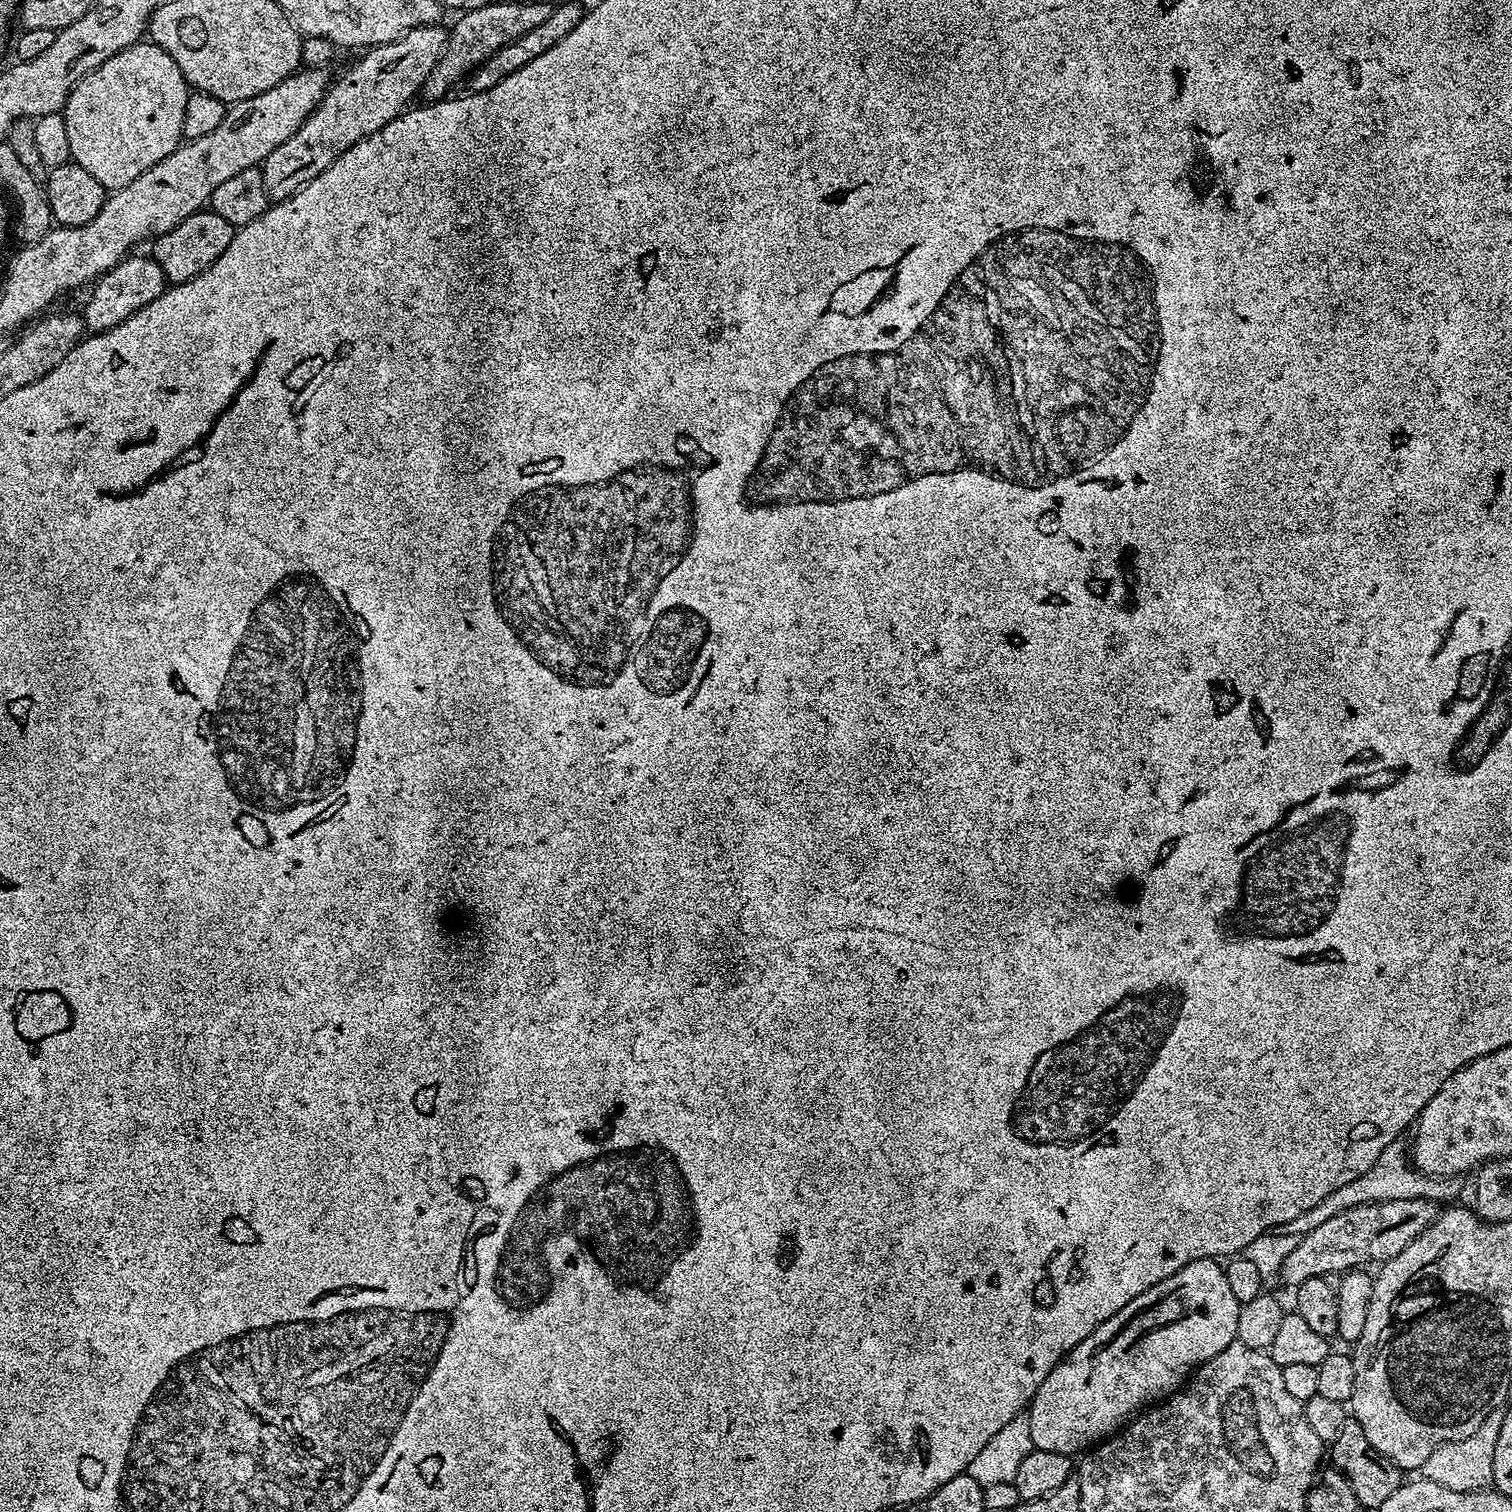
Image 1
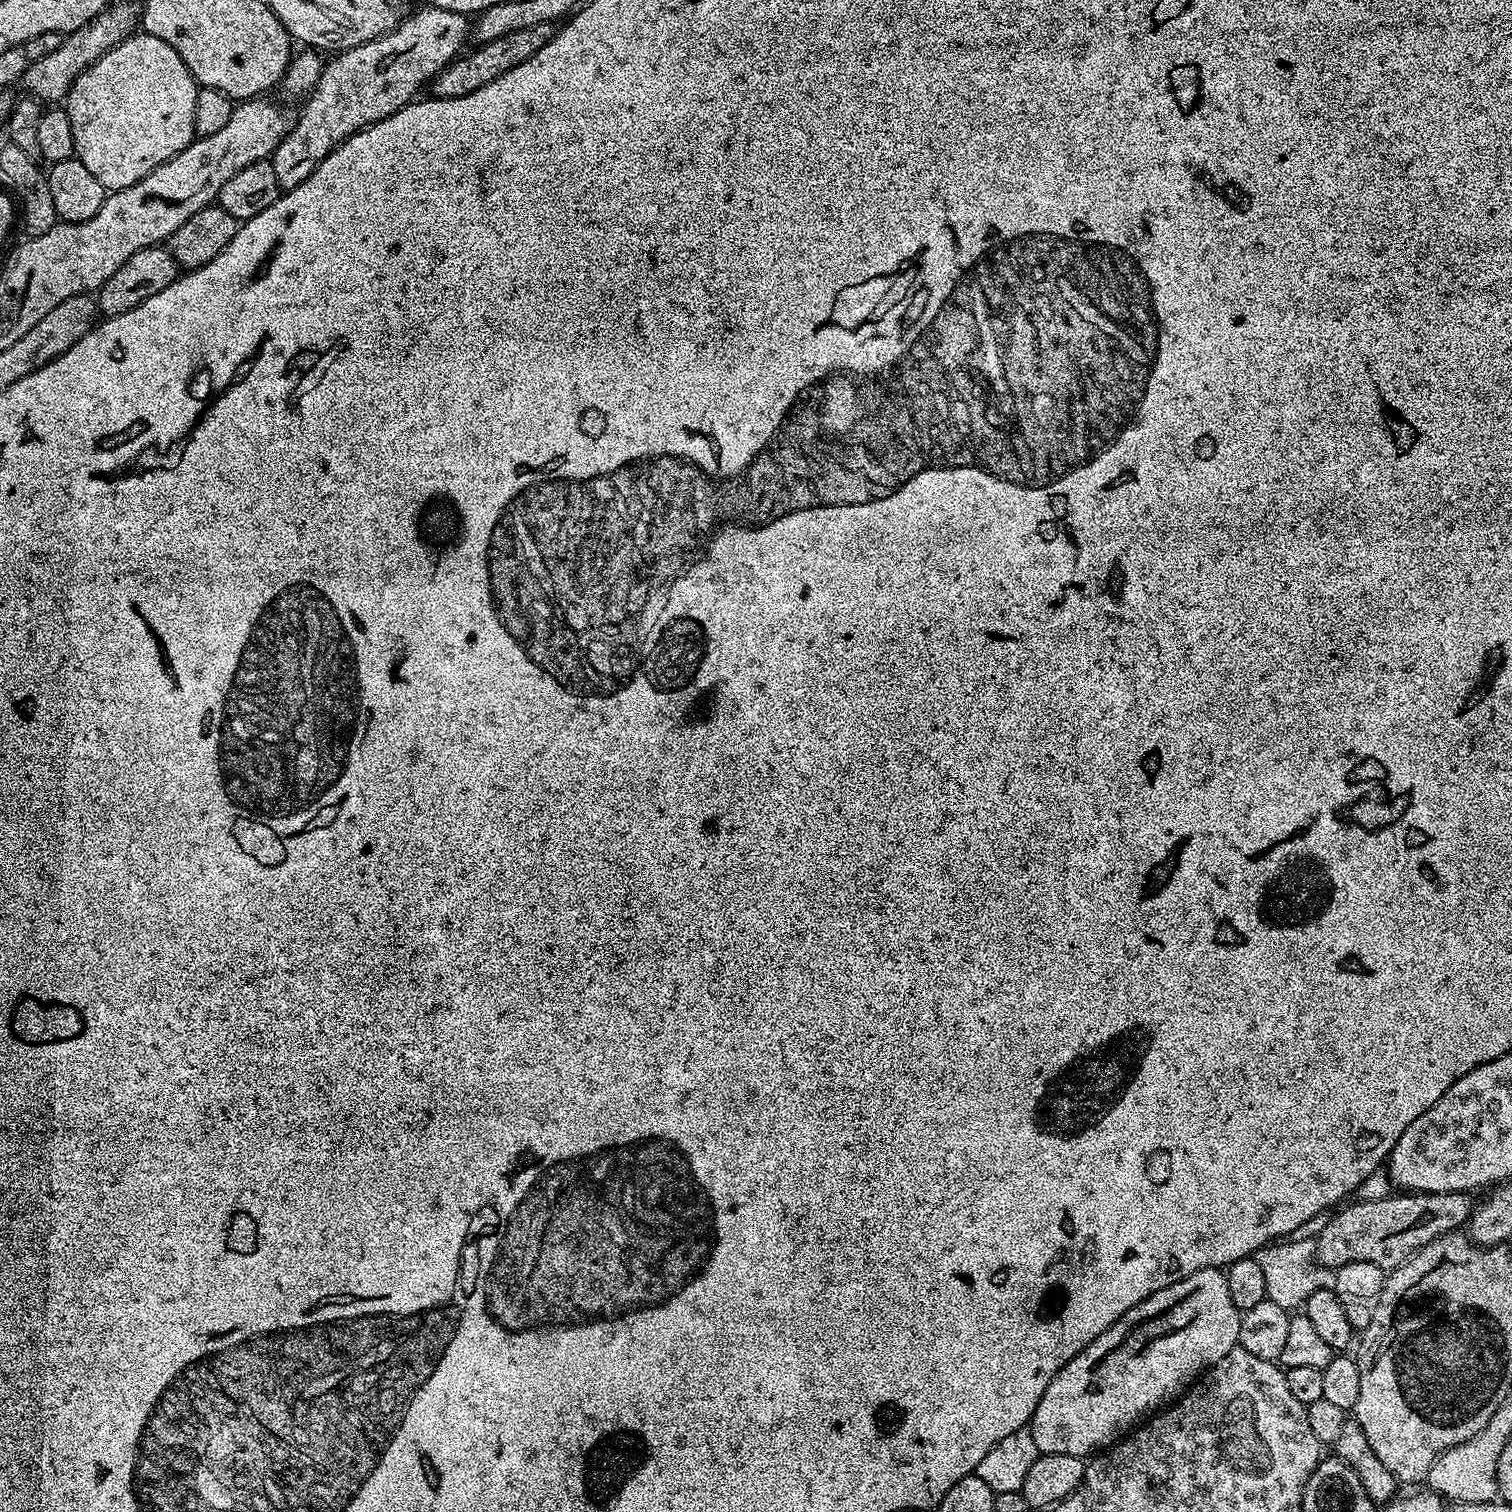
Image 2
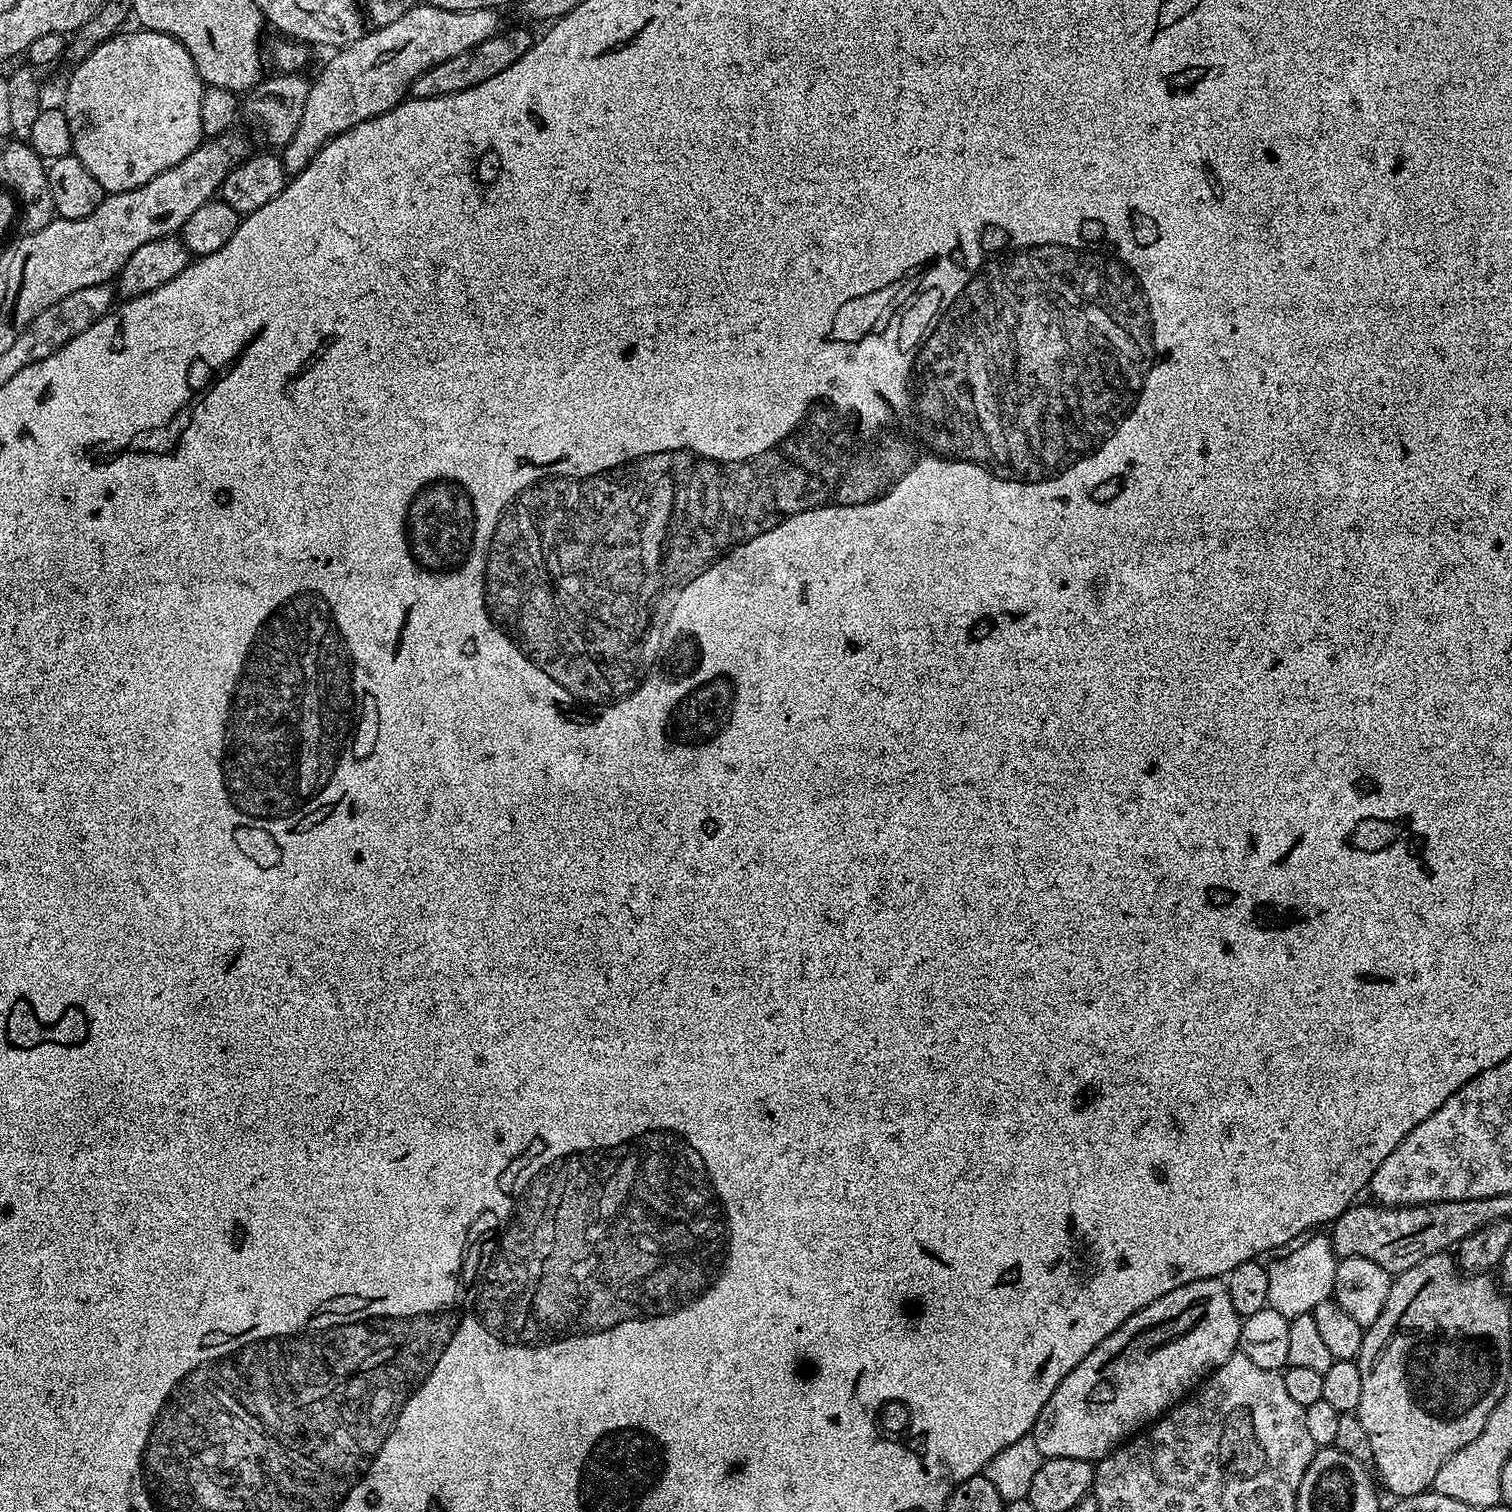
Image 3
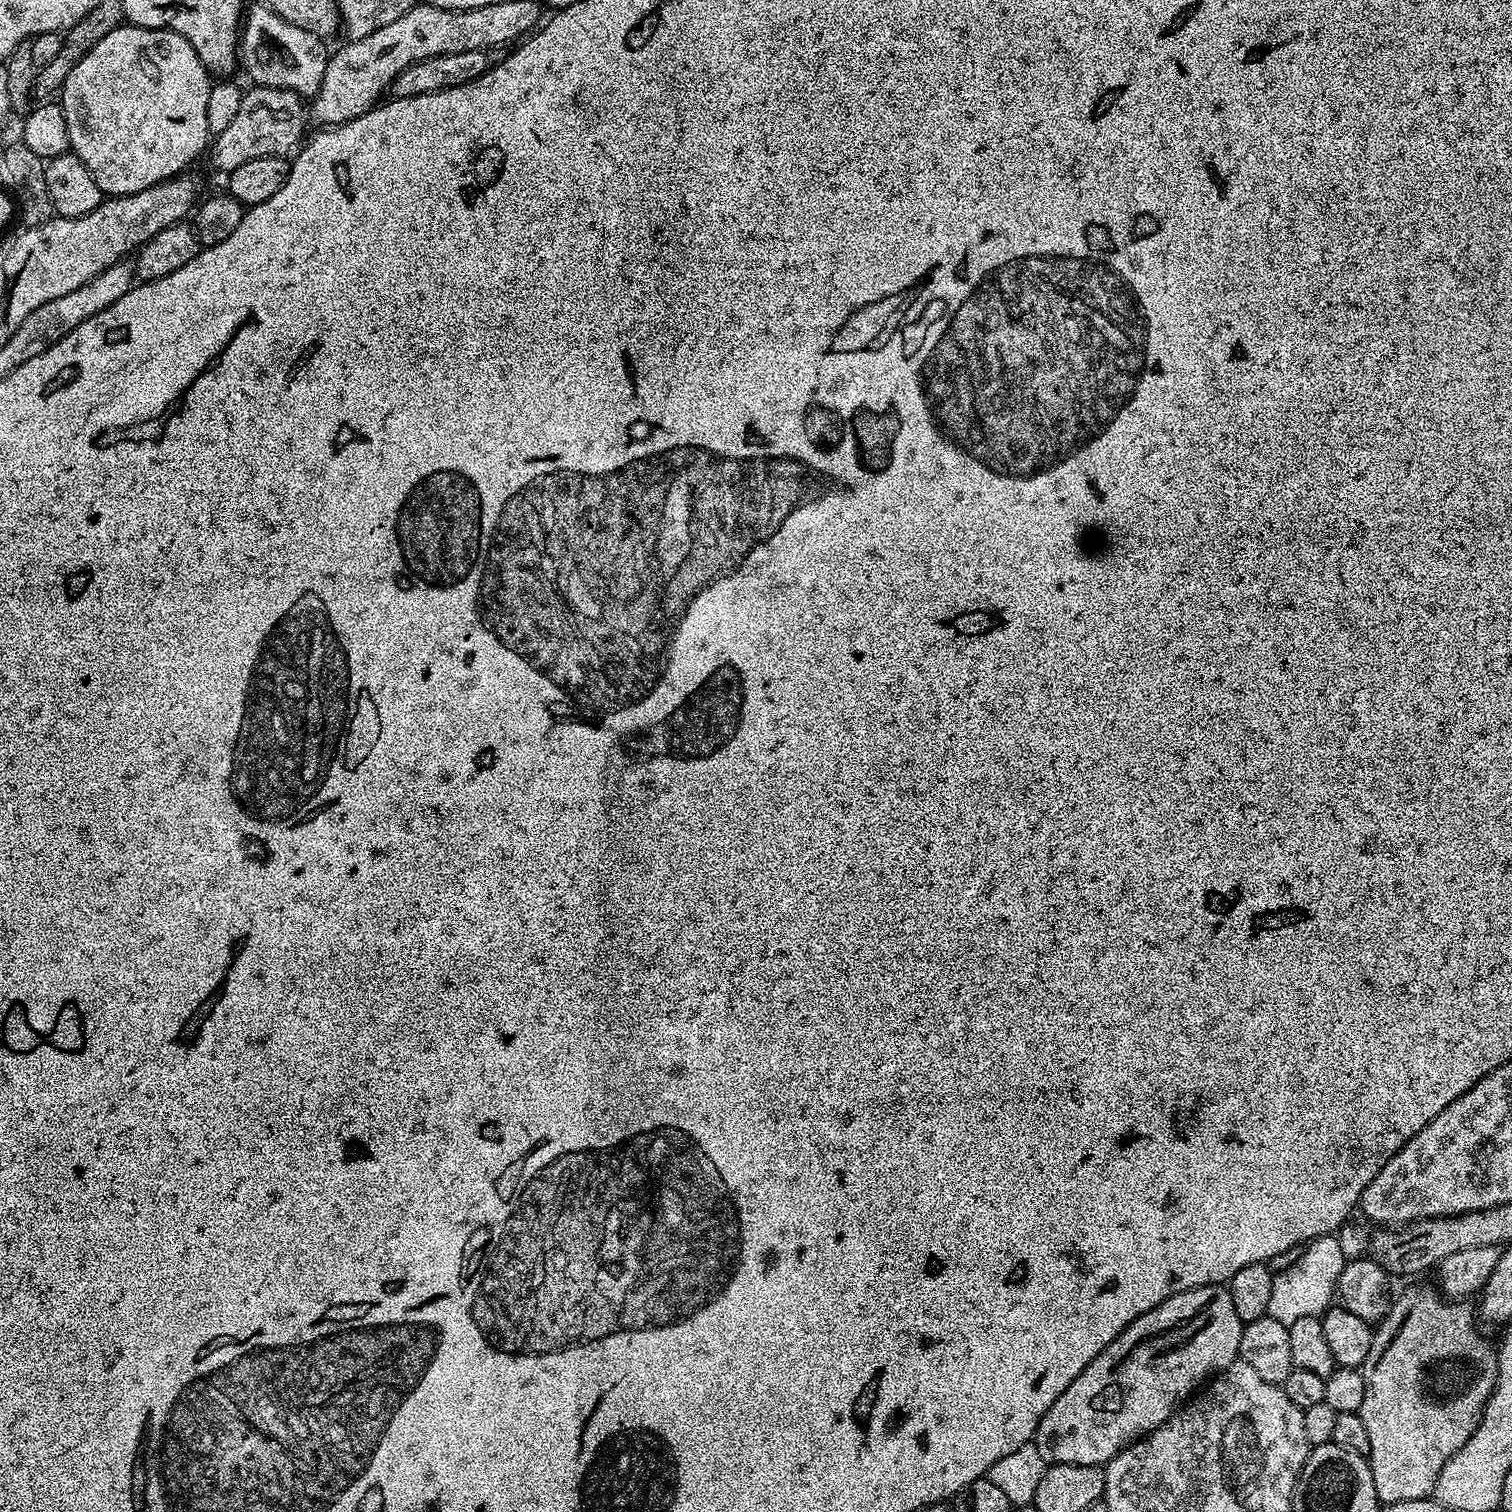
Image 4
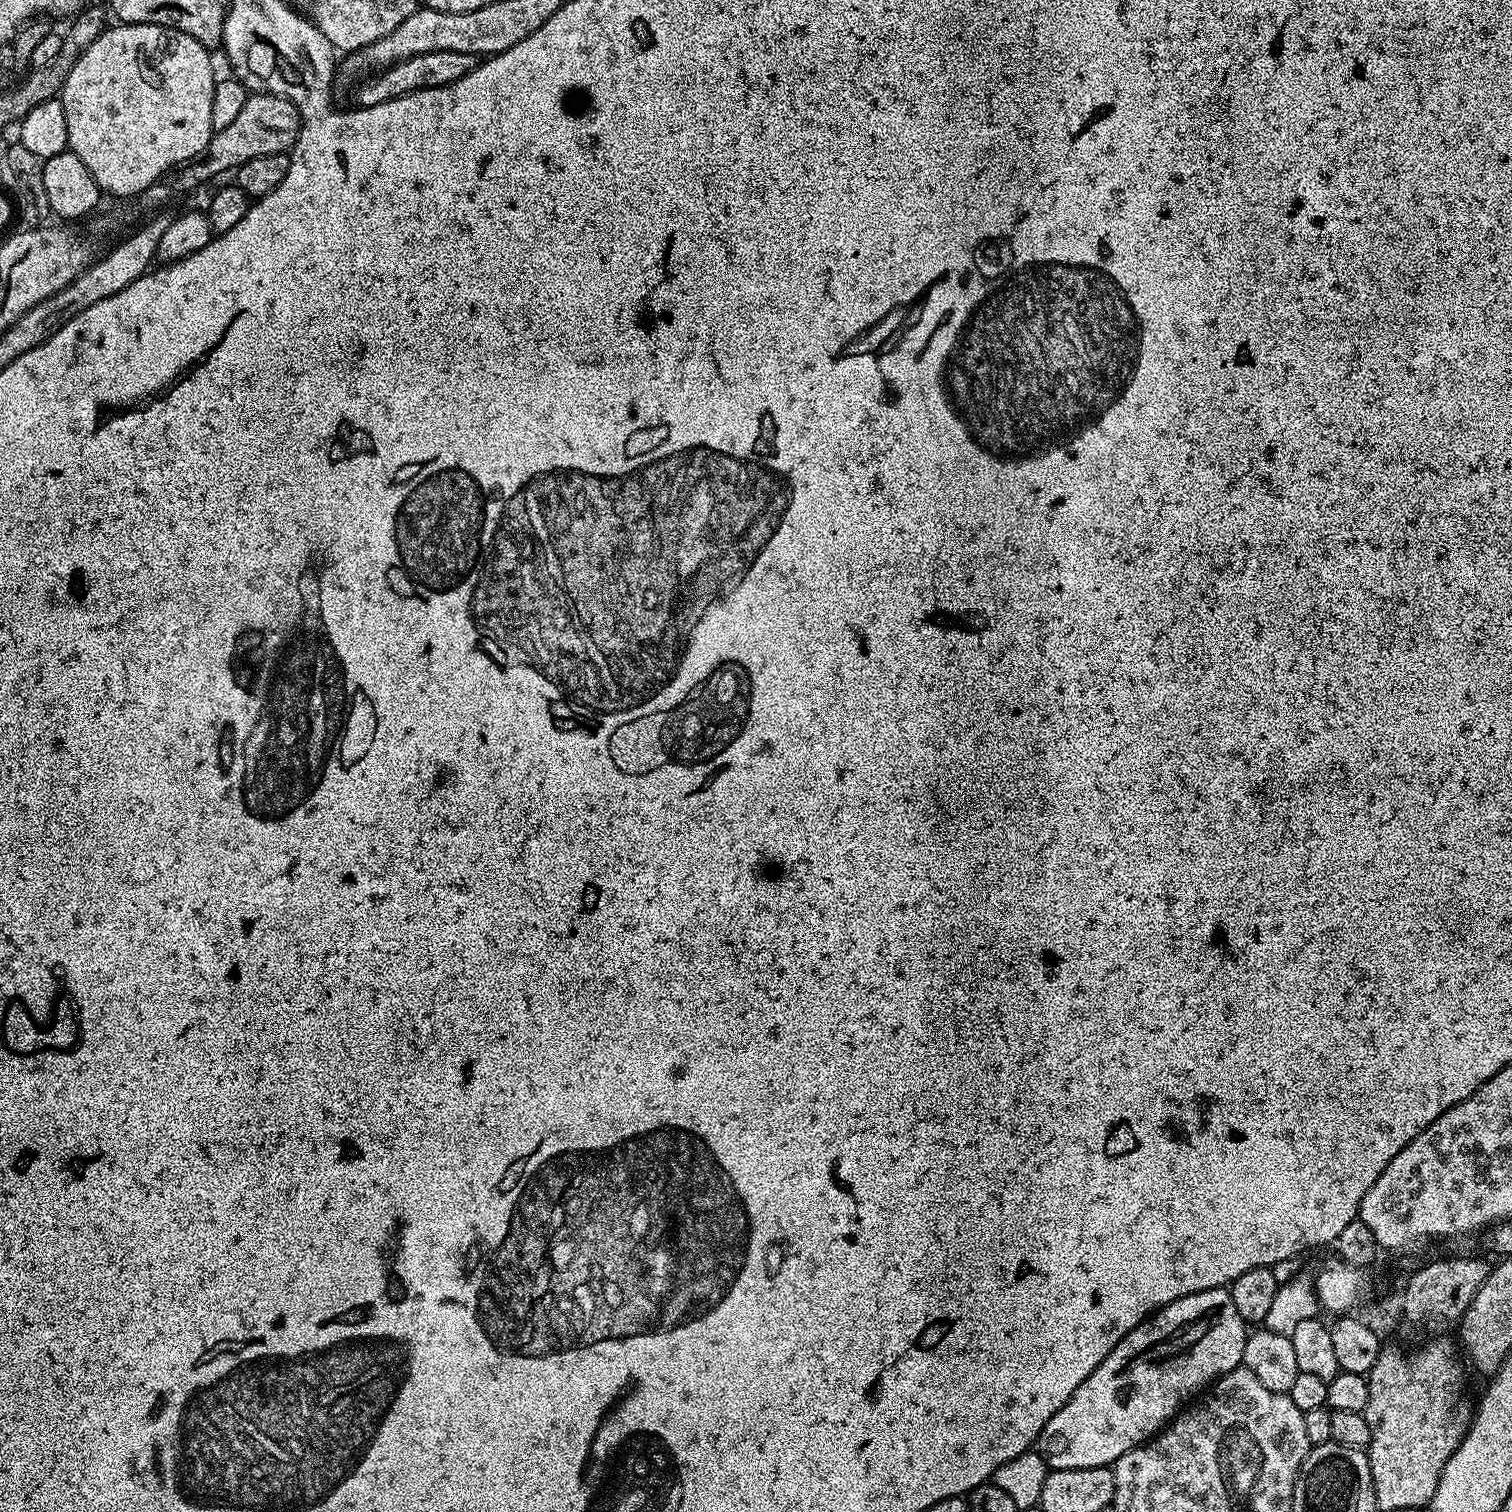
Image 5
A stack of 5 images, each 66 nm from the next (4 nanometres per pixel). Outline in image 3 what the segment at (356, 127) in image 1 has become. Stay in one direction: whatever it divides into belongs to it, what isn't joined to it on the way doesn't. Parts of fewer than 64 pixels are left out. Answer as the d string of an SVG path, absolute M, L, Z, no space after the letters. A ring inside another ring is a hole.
M430 2L417 3L398 22L365 31L352 44L333 51L320 77L311 81L309 97L297 132L282 148L284 171L302 171L316 157L323 144L363 120L378 118L395 108L409 95L414 78L454 54L470 52L486 38L497 35L501 13L495 8L482 10L442 10Z

